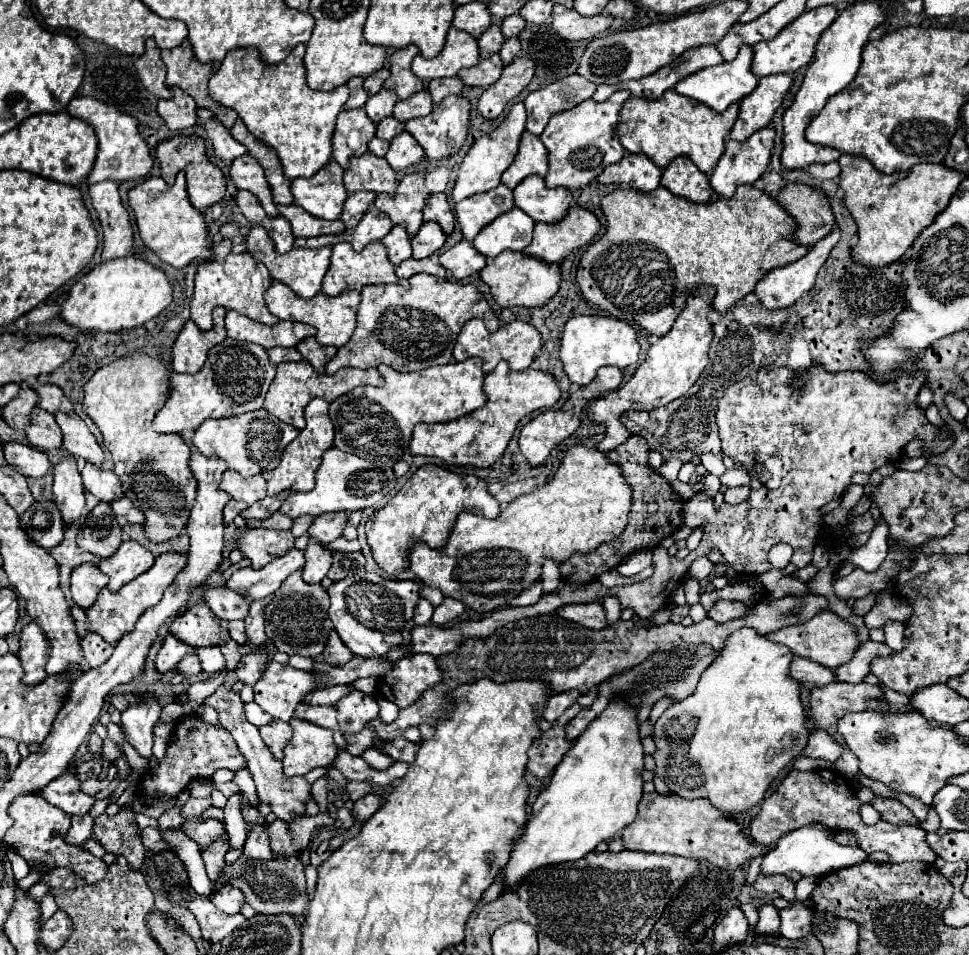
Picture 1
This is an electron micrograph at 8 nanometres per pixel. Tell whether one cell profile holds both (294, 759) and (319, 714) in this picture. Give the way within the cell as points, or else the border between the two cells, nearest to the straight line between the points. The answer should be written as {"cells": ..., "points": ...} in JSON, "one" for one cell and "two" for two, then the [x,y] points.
{"cells":"two","points":[[293,717],[309,721],[309,723],[314,723],[315,725],[333,731],[334,742],[336,743],[338,750]]}

